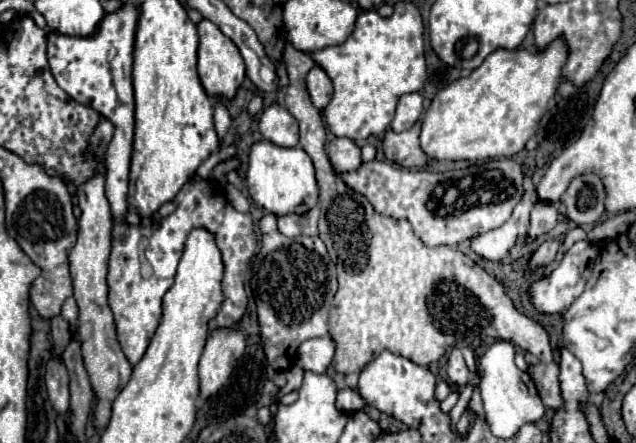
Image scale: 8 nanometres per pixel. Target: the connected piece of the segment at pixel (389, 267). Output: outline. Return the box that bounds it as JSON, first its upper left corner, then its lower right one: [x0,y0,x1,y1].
[282,43,564,411]

